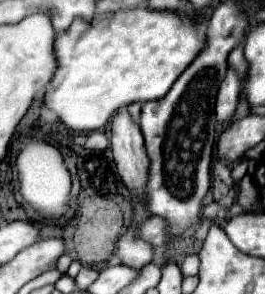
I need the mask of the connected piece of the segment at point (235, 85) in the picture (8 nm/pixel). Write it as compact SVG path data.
M229 69L229 73L227 73L225 81L221 83L219 93L217 93L215 113L217 113L217 121L219 123L223 123L223 121L233 117L233 113L237 109L237 101L239 101L239 91L241 91L241 81L235 75L235 71Z

